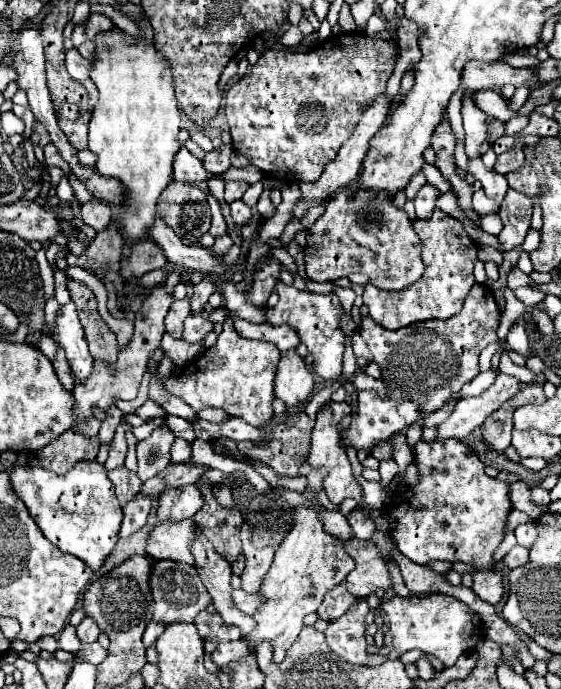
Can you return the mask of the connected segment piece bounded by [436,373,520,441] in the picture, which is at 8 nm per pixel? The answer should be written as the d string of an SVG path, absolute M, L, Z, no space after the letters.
M498 373L494 385L486 389L478 397L464 397L456 403L454 411L448 415L448 419L440 425L436 425L436 439L460 439L464 441L466 435L470 435L474 429L482 427L486 417L494 413L504 401L514 397L518 393L520 381Z

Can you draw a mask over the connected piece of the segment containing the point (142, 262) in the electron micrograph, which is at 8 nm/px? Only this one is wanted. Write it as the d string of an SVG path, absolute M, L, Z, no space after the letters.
M142 241L132 245L132 253L128 259L122 259L122 277L142 277L152 269L160 269L166 265L166 257L162 249L154 241Z

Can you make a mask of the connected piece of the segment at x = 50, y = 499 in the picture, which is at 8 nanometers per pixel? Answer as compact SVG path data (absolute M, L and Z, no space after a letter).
M80 461L66 475L54 475L42 467L18 465L10 471L10 483L50 543L82 559L94 573L100 571L118 541L122 523L122 507L104 465Z

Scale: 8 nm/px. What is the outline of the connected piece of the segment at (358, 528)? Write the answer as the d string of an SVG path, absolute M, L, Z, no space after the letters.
M356 509L352 513L352 519L350 519L350 525L352 525L352 531L358 539L370 539L374 533L376 533L376 525L372 519L364 519L362 511Z

